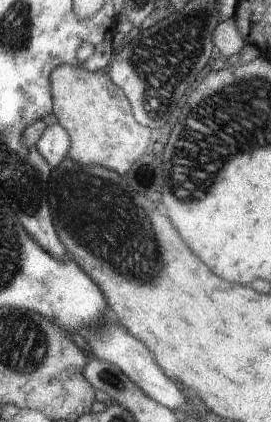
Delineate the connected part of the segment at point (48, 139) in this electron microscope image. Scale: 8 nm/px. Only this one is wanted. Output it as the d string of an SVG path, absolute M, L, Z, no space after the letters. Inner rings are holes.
M50 119L35 146L47 163L51 167L55 167L68 155L70 135L61 124Z

